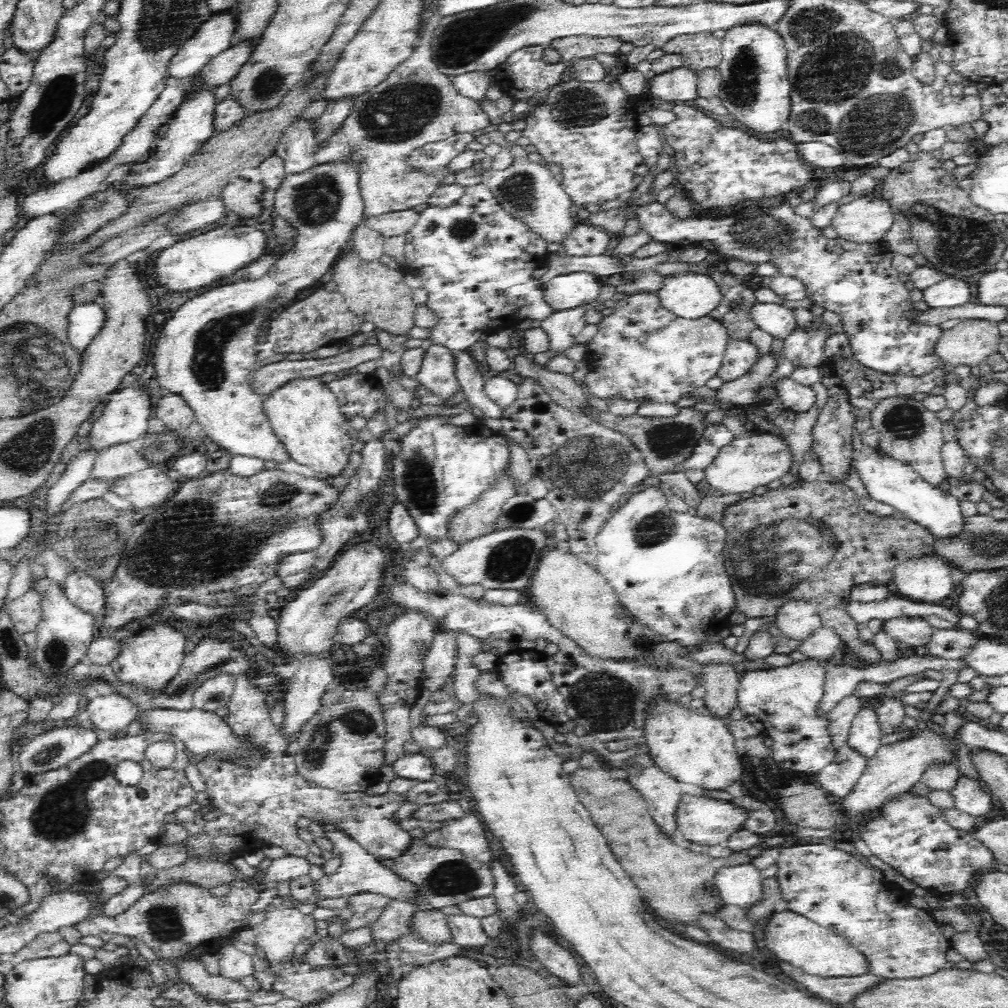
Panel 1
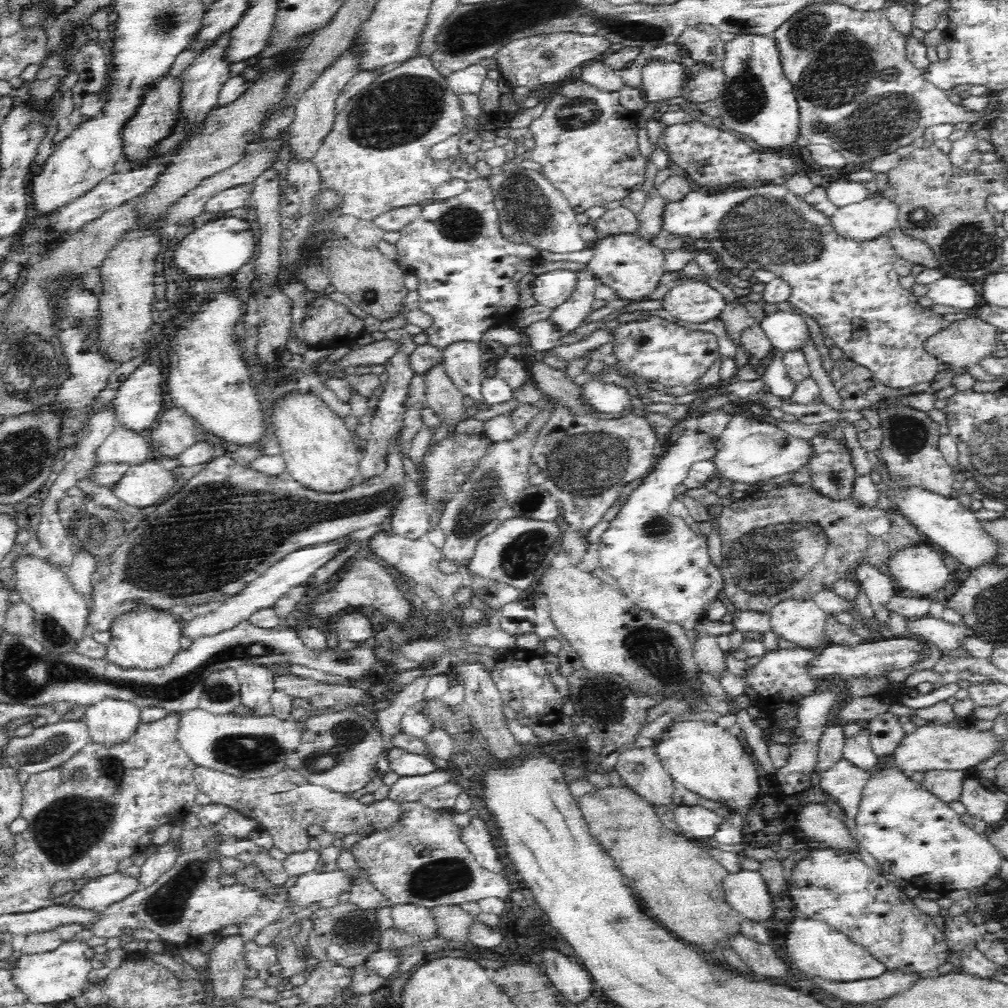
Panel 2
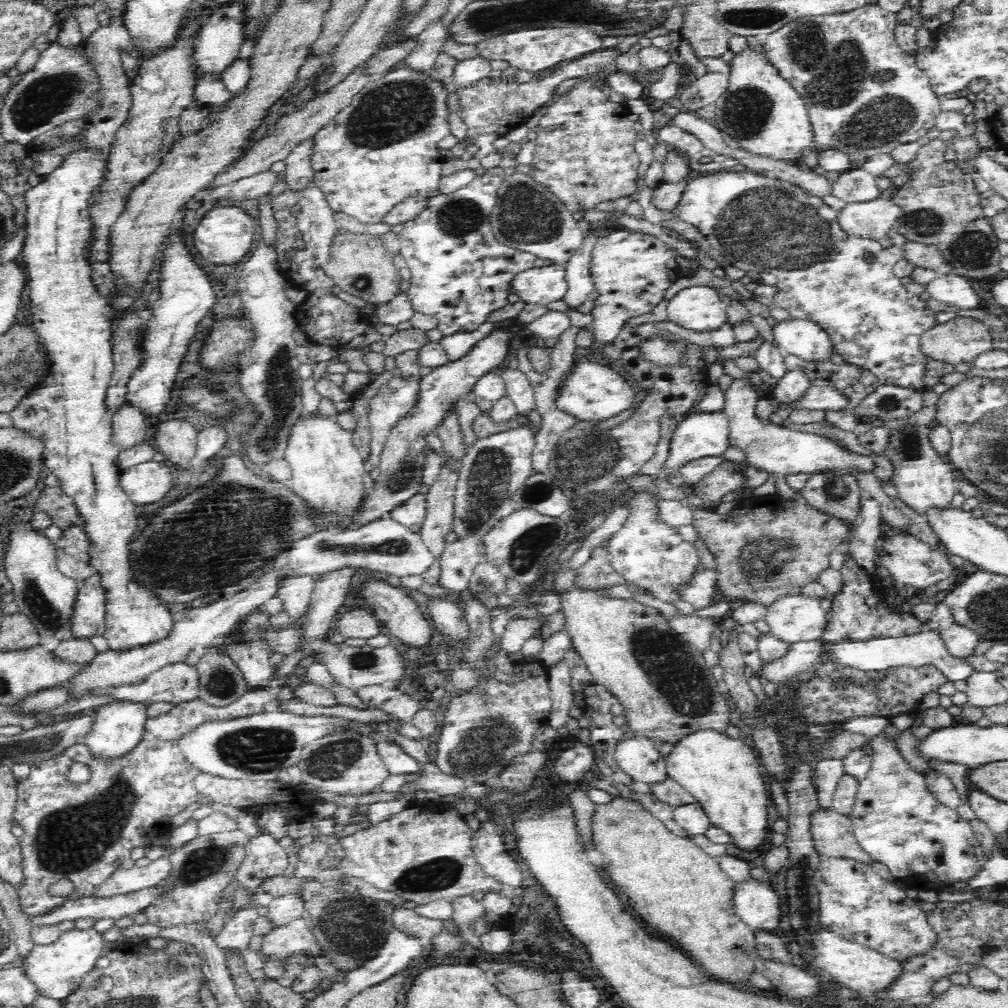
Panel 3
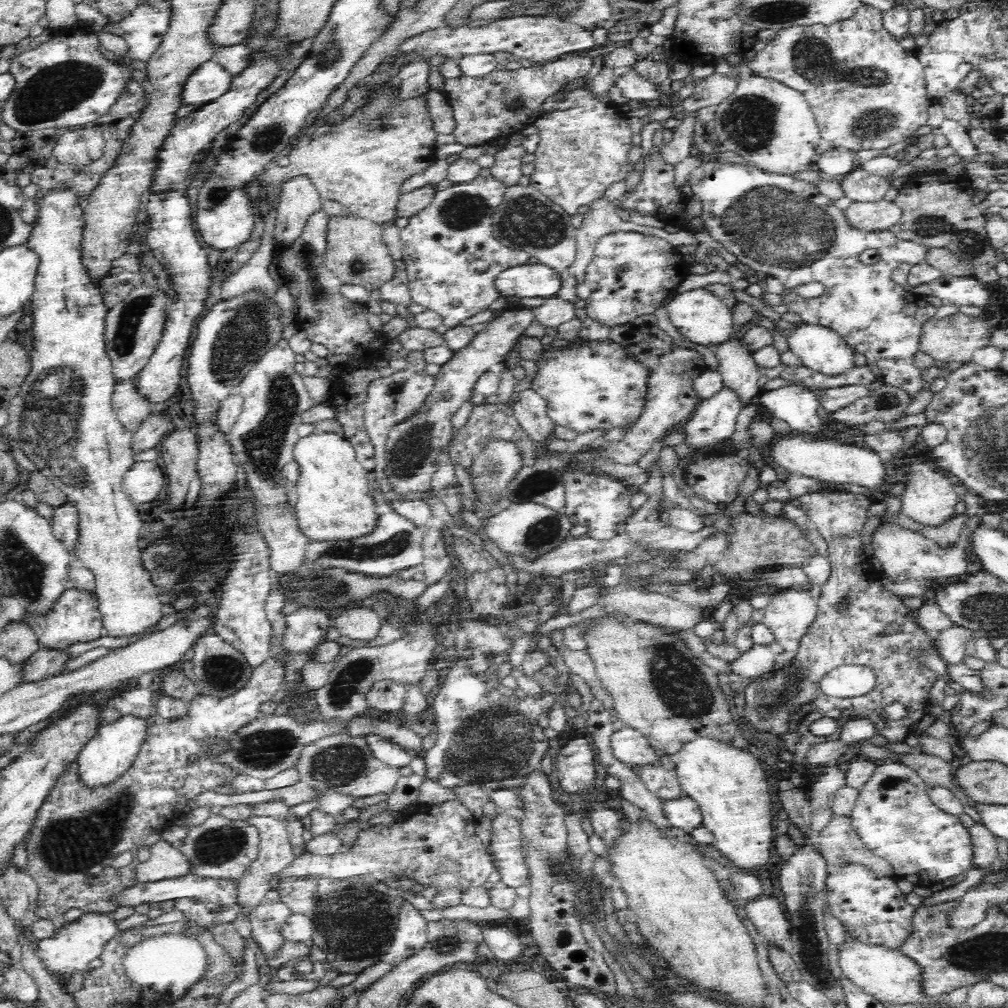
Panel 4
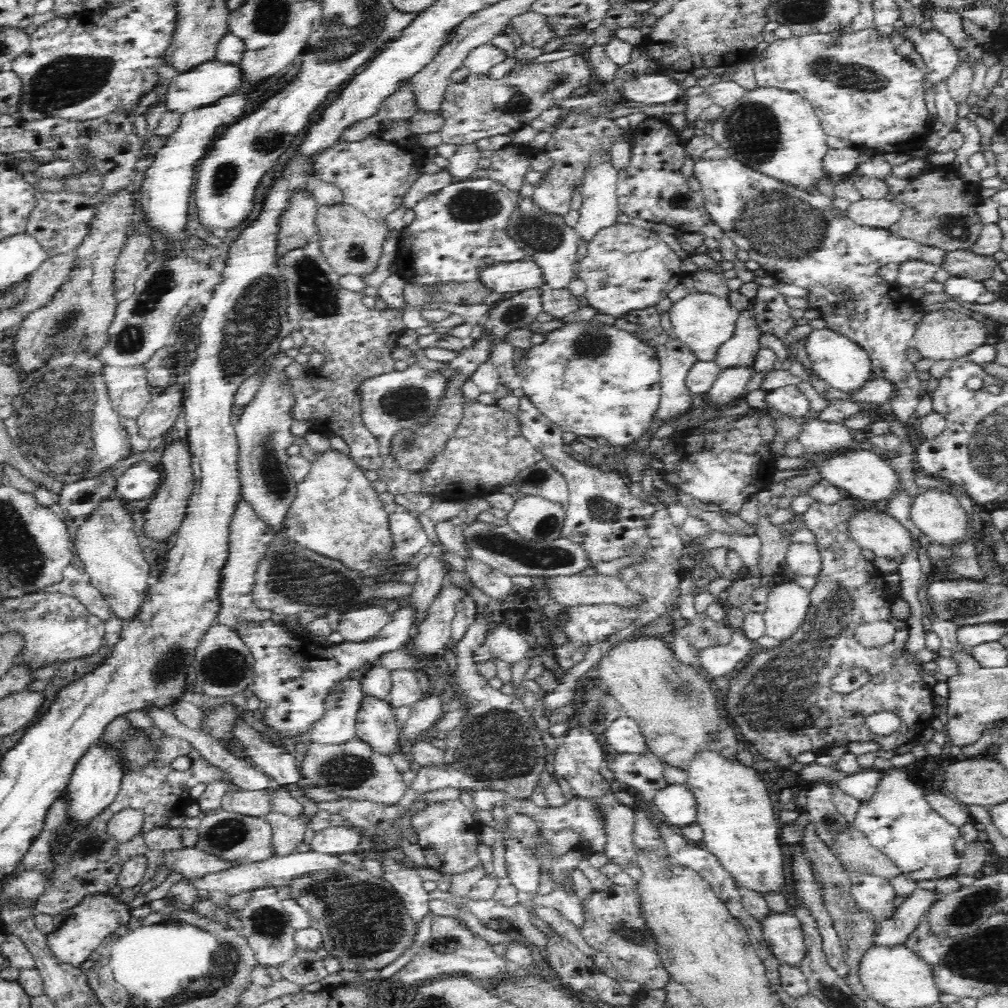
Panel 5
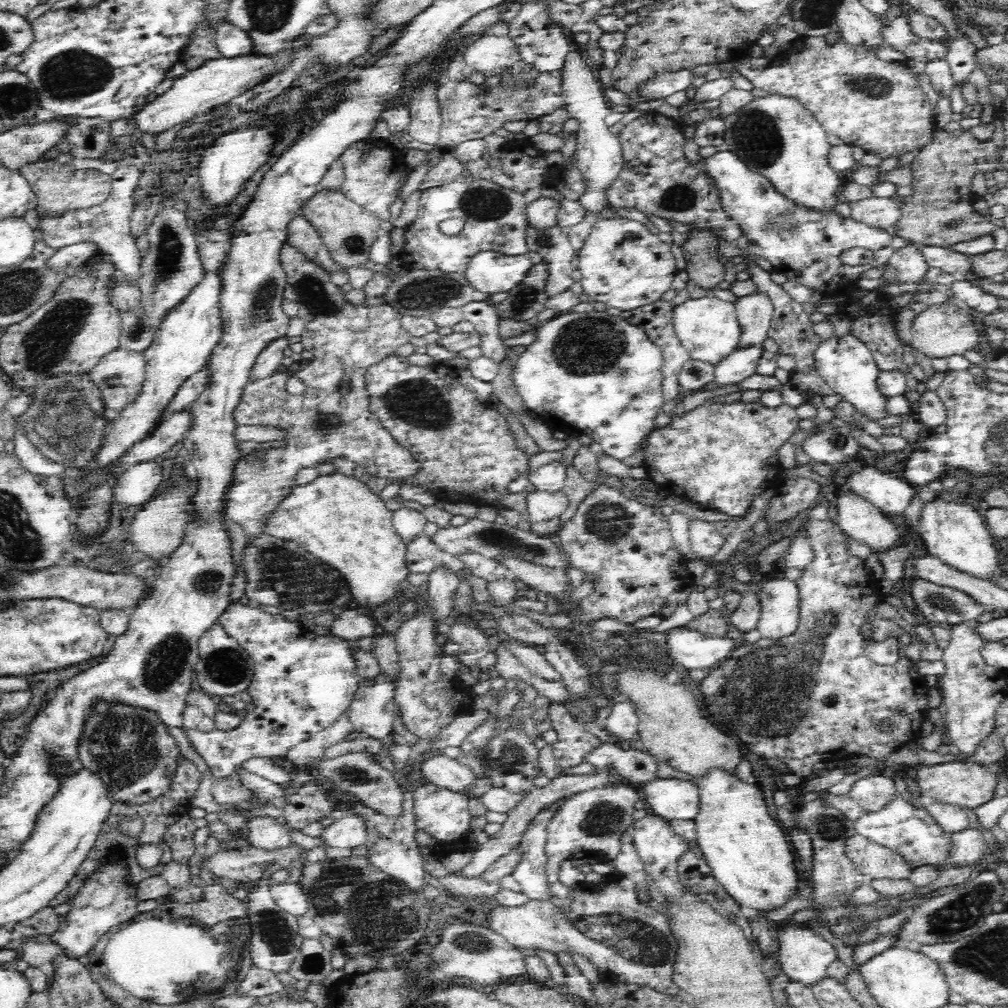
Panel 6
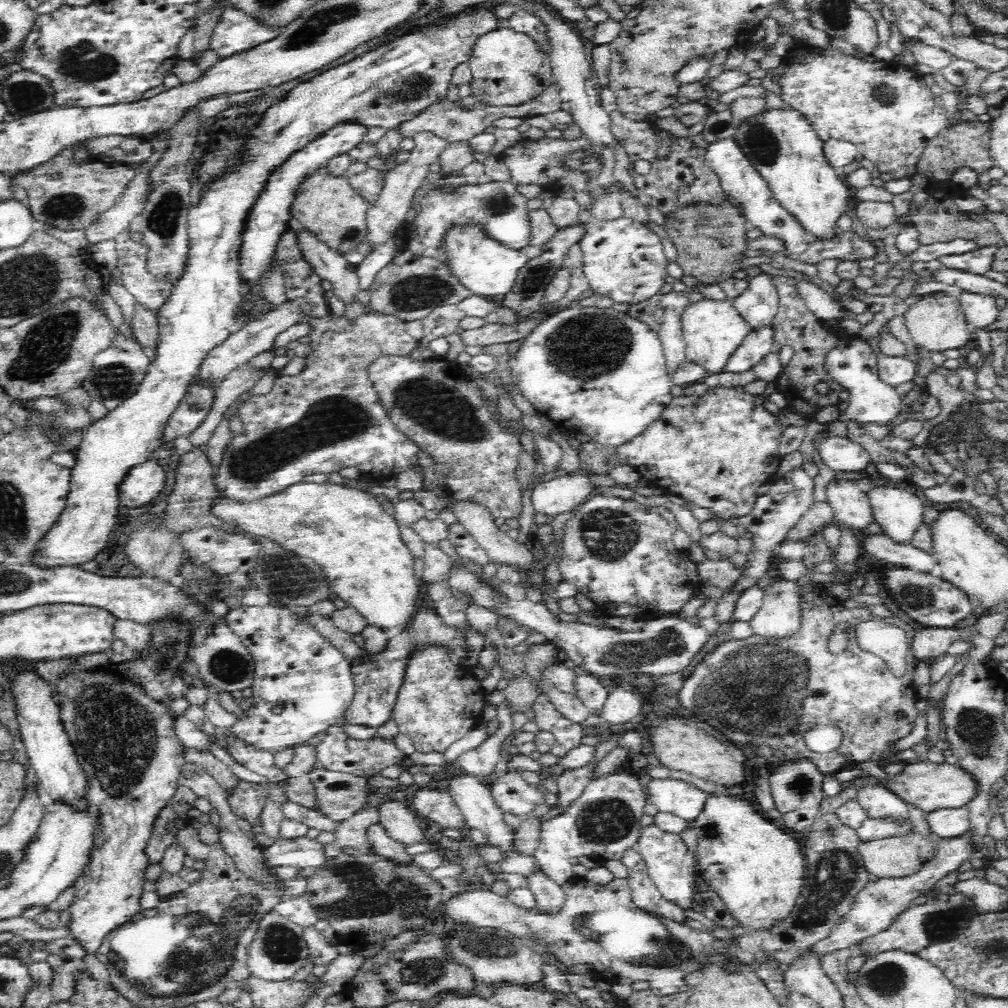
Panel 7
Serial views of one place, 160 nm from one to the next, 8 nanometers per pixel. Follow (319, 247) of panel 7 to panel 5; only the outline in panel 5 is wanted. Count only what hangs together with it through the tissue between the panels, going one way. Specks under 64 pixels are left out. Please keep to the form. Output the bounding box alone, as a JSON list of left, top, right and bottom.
[277,187,318,262]

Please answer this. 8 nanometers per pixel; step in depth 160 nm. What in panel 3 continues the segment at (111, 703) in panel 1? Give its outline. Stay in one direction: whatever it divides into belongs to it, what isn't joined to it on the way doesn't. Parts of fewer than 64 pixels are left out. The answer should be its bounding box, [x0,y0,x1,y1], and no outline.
[83,701,147,758]

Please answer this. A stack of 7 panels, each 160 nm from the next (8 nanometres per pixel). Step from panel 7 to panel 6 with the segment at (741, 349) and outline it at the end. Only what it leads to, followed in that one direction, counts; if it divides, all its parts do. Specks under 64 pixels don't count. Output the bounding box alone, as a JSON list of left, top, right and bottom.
[715,346,762,386]

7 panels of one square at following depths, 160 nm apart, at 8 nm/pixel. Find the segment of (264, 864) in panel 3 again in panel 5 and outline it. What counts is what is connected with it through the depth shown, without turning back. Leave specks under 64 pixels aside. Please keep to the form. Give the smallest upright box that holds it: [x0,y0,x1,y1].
[265,812,308,857]

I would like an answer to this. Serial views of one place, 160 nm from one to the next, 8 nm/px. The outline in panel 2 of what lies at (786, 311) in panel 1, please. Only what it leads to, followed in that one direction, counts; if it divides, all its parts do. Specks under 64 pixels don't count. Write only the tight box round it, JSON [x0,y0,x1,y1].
[758,310,810,352]

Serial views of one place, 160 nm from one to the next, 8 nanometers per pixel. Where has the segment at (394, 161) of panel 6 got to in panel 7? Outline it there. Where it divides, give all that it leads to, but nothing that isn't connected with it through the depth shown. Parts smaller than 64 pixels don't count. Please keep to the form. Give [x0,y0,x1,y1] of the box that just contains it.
[344,158,386,206]

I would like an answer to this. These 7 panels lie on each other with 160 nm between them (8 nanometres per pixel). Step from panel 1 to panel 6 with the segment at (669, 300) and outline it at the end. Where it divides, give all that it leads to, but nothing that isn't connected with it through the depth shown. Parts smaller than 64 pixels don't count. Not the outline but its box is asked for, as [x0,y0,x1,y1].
[673,296,741,366]

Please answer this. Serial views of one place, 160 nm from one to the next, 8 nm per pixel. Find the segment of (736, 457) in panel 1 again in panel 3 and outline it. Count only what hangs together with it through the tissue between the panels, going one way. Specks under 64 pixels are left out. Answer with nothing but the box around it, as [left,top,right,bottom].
[723,379,874,475]

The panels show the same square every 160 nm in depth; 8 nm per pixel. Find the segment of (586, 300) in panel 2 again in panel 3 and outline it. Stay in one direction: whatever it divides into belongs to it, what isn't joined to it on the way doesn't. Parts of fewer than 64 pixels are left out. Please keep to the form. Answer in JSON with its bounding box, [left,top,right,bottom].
[562,223,604,308]

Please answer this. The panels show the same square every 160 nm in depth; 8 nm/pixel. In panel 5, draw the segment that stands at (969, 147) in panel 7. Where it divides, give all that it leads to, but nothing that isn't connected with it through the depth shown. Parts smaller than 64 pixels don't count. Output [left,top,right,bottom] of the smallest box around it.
[889,166,983,252]

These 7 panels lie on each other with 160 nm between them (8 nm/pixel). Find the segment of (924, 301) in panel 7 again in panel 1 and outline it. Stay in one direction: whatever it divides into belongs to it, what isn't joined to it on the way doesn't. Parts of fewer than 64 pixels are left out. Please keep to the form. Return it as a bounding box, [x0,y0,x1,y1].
[936,318,998,367]

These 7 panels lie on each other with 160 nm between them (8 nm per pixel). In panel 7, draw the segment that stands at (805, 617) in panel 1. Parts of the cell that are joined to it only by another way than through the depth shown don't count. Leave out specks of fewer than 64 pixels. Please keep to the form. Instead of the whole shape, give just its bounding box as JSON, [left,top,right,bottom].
[749,579,801,640]

